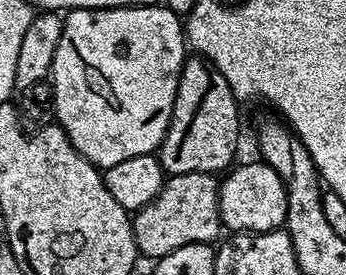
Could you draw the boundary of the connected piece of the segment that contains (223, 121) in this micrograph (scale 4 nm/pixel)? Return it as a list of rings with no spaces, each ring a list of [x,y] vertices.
[[[203,58],[184,59],[183,68],[179,71],[179,89],[175,95],[175,105],[171,111],[171,121],[163,142],[157,149],[159,165],[164,173],[176,176],[177,174],[193,174],[194,172],[209,172],[219,174],[222,168],[231,164],[235,156],[235,139],[239,136],[239,108],[231,87],[223,80],[223,75],[216,72],[212,65]]]

